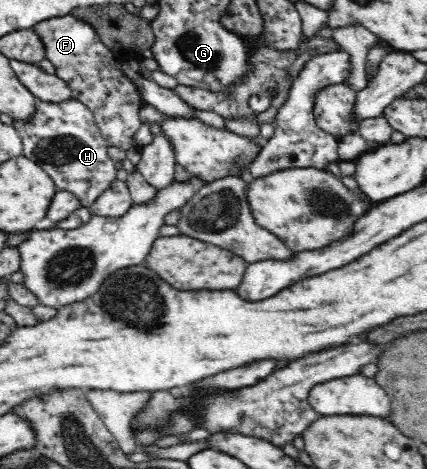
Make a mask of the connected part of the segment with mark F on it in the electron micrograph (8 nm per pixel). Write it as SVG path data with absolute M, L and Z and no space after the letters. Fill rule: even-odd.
M74 16L50 18L50 20L39 22L36 26L33 26L33 29L44 45L45 58L54 65L55 75L68 84L72 99L83 102L92 111L94 120L108 146L123 148L125 151L135 146L134 134L138 132L141 125L139 110L144 105L144 102L142 102L142 97L138 95L139 91L136 89L135 84L128 80L126 75L120 71L120 67L118 67L122 57L114 54L114 51L99 39L90 24L76 20Z

